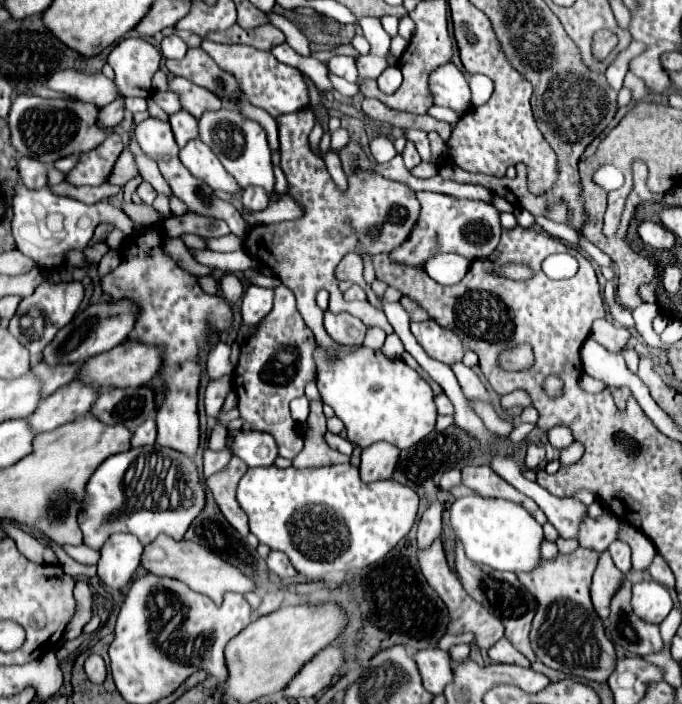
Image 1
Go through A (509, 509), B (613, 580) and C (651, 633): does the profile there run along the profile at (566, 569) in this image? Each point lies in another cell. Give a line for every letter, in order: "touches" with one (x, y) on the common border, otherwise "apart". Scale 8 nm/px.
A: touches (532, 570)
B: touches (589, 590)
C: touches (610, 638)

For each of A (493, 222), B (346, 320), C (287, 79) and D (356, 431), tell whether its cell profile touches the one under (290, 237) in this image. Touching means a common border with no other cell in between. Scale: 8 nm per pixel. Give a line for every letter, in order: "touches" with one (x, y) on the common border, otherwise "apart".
A: touches (413, 225)
B: touches (331, 337)
C: touches (293, 112)
D: touches (348, 352)

